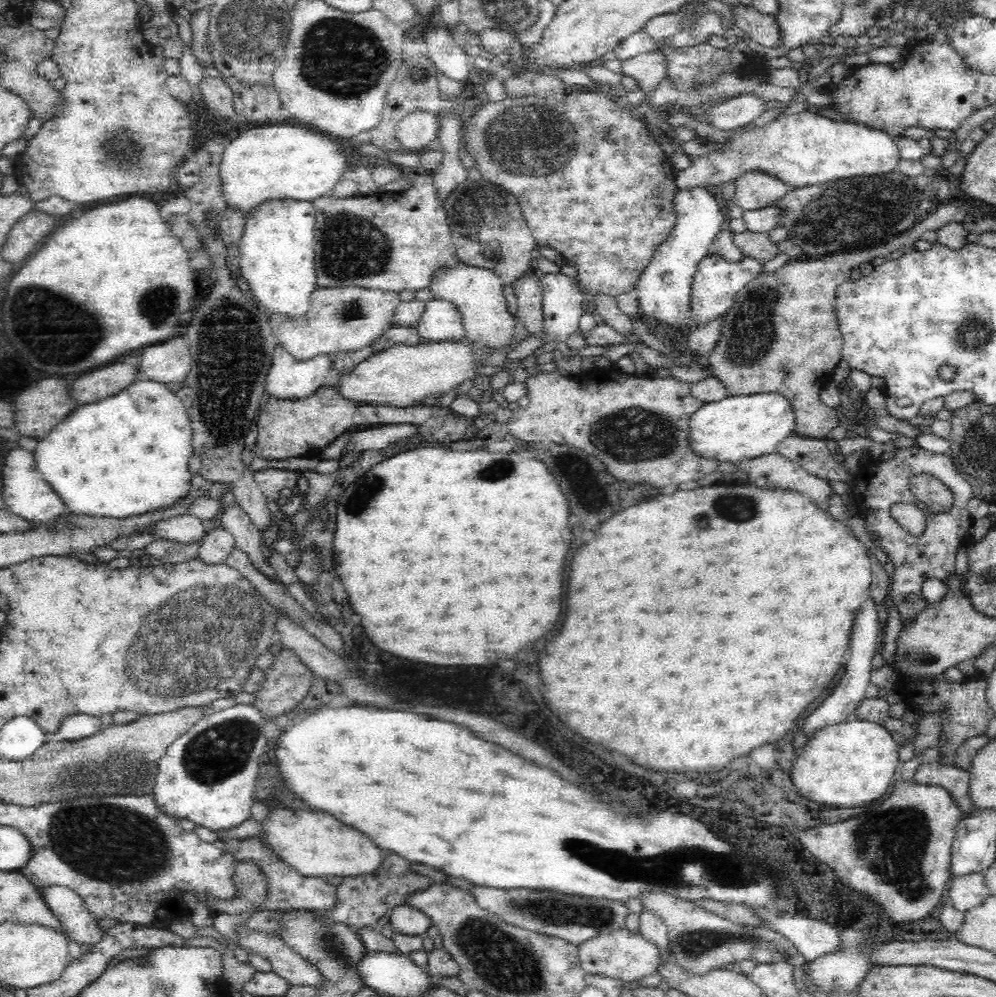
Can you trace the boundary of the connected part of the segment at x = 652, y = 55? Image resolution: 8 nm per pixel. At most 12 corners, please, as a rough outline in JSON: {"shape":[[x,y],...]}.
{"shape":[[657,48],[622,61],[642,91],[667,77],[669,60]]}

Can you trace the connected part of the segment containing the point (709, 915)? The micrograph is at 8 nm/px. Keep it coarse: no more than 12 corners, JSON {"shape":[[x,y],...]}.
{"shape":[[648,896],[671,962],[705,977],[739,962],[806,962],[780,930],[732,923],[678,897]]}

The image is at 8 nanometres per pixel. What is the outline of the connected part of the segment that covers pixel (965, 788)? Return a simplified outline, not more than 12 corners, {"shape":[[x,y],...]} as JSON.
{"shape":[[951,762],[923,763],[914,782],[940,786],[961,818],[976,808],[969,771]]}

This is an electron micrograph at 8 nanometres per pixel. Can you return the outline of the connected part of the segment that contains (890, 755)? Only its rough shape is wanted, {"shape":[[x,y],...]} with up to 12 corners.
{"shape":[[859,714],[808,736],[798,794],[854,808],[891,786],[899,748]]}

